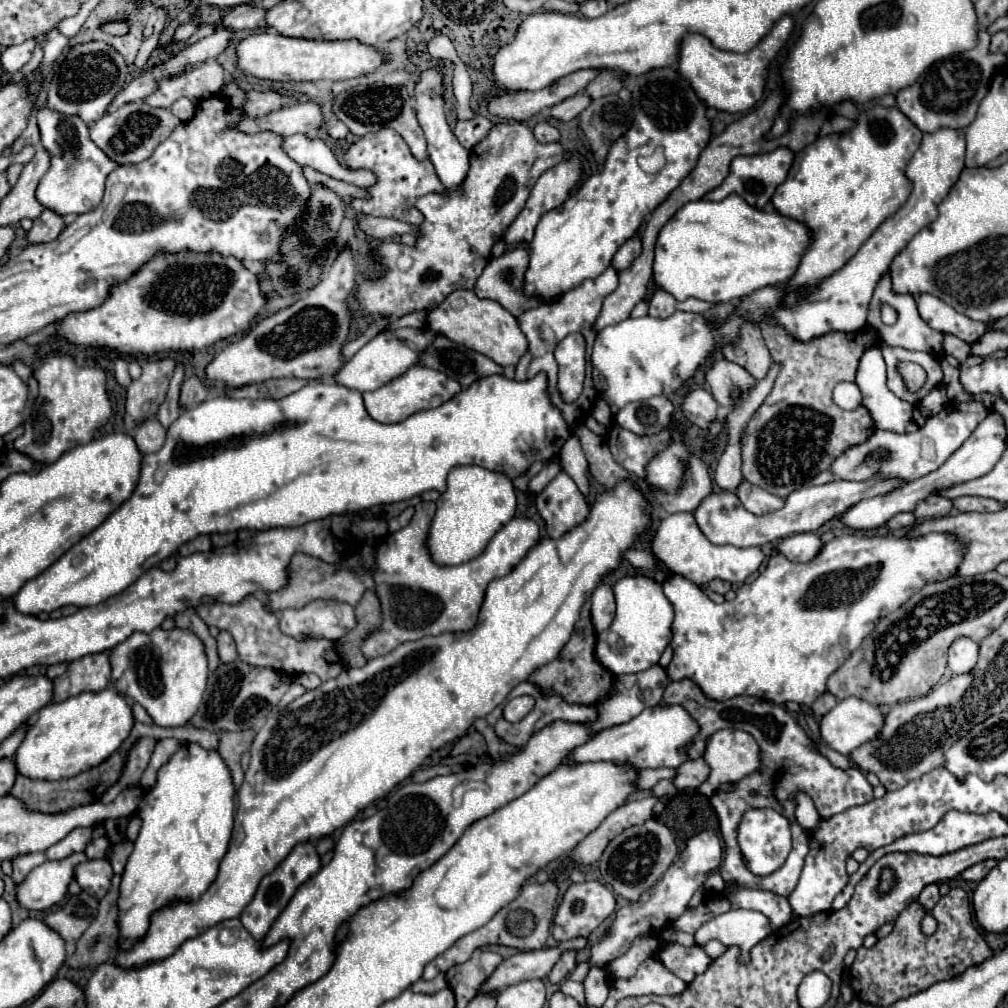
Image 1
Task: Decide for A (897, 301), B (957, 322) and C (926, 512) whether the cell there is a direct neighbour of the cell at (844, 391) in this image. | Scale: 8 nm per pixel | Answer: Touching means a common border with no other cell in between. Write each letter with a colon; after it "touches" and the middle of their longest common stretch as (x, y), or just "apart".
A: apart
B: apart
C: apart

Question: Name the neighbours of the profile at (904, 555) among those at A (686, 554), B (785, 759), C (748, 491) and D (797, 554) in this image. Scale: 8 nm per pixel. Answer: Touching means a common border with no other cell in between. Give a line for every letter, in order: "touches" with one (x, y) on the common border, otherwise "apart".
A: touches (685, 578)
B: touches (726, 698)
C: apart
D: touches (797, 561)

